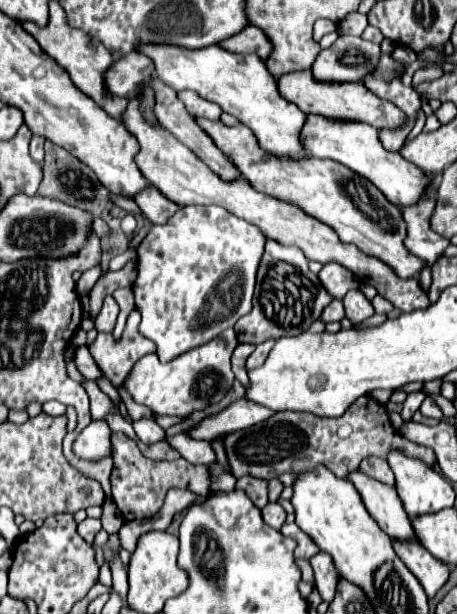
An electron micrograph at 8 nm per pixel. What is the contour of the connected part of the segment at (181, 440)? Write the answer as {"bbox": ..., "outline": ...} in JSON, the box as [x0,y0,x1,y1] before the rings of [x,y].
{"bbox":[164,434,216,464],"outline":[[[176,434],[176,436],[164,436],[164,442],[168,442],[174,450],[178,450],[188,462],[192,464],[210,464],[216,460],[214,450],[210,448],[208,442],[200,442],[200,440],[190,440],[184,434]]]}

